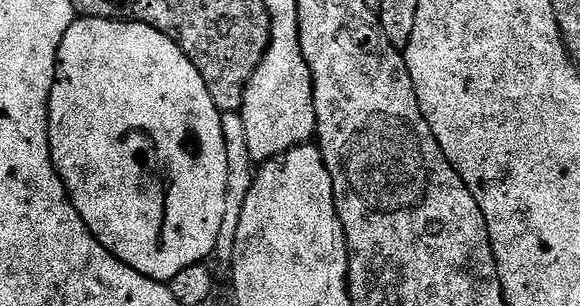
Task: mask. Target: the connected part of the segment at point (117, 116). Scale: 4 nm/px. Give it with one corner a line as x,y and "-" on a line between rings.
93,16
73,20
70,30
66,30
60,43
60,53
56,56
56,80
52,83
52,93
48,99
48,141
52,165
56,167
69,200
78,210
82,222
86,222
90,234
98,238
107,252
114,254
126,266
138,270
138,274
146,278
157,282
173,280
175,276
182,274
182,270
186,270
186,266
205,263
220,240
224,215
228,212
230,174
221,115
194,62
190,62
190,58
186,58
186,54
166,34
145,24
133,24
131,20
99,20

